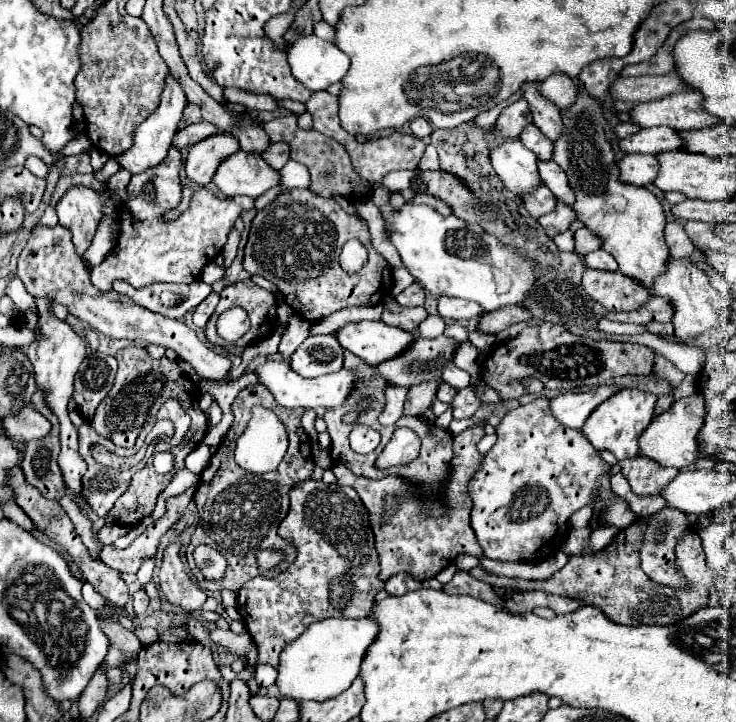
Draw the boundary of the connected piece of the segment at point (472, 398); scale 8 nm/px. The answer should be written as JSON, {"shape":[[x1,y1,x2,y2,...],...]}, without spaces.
{"shape":[[470,387,458,389,454,399,452,399,452,411,454,411,454,419,468,419,476,413,476,409,480,407,480,399,474,395,474,391]]}

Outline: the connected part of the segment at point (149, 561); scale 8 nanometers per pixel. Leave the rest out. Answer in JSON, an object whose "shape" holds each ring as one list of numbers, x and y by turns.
{"shape":[[146,557,138,569,138,579,142,585,146,585,150,579,152,579,152,573,154,573,154,565,156,565,156,557]]}

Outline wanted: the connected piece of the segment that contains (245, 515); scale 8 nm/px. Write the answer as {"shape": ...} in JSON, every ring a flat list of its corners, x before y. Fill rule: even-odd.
{"shape":[[250,385,238,393,236,401,232,403,232,411,234,411,234,423,232,423,230,431,226,433,218,451,212,455,210,465,200,473,200,481,198,481,198,487,194,493,200,521,196,525,190,545,186,547,186,557,188,557,188,553,194,551,196,545,206,543,206,545,218,549,228,559,228,571,224,573,224,579,218,583,218,587,204,587,204,581,200,581,202,589,214,589,214,591,220,591,220,589,238,591,246,581,250,581,252,577,258,577,260,571,256,567,256,557,254,557,256,549,278,547,278,549,288,551,288,561,286,561,288,565,292,565,292,561,296,561,294,559,296,547,290,547,290,543,286,539,282,539,276,531,278,531,280,521,288,513,288,489,292,487,292,483,310,479,312,469,314,469,312,441,300,427,300,417,304,413,302,409,280,407,264,385],[256,405,262,405,262,407,272,409,274,413,280,413,280,421,286,425,286,433,290,439,284,461,280,463,280,467,276,471,268,473,268,479,254,477,234,463,236,437,246,429,246,425,252,417,250,415,252,407,256,407]]}

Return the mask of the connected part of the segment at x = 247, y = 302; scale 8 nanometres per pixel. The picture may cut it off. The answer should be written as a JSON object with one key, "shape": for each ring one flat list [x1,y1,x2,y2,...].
{"shape":[[238,281,232,285,226,285,220,293,220,303,210,317,206,325,206,337,214,345,222,345,222,339,216,335,216,319,220,313,232,307,242,307,248,317,250,317,250,329,256,329,262,333,264,327,264,337,268,337,276,325,276,299,270,291,258,287,256,283,248,281]]}

